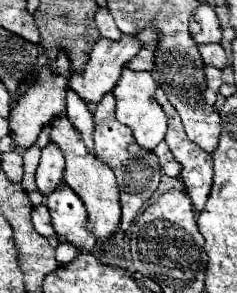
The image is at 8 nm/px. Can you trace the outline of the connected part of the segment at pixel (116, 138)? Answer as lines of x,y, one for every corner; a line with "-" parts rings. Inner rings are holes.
112,93
104,95
102,101
96,105
94,111
94,155
98,159
102,159
116,175
118,179
118,187
120,187
120,205
122,205
122,221
120,221
120,229
126,231
130,227
130,223
134,221
134,217
138,215
138,211
142,209
142,205
152,197
152,193
158,189
160,183
160,165
158,165
158,157
154,155
154,151
146,151
140,149
140,145
136,145
136,139
132,137
132,131
118,123
114,117
114,97

